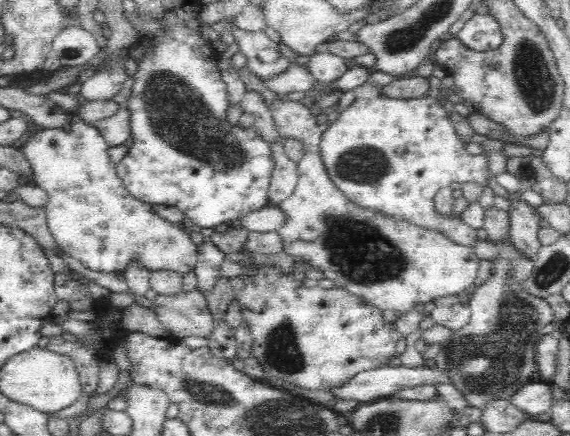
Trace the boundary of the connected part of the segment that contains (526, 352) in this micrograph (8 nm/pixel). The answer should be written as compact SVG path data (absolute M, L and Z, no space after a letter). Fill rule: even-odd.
M509 237L502 241L492 242L496 244L497 257L488 260L492 262L490 277L485 283L473 289L474 293L468 306L469 323L459 331L452 333L452 336L443 342L442 349L435 357L435 365L449 373L449 383L460 391L468 406L474 406L479 410L494 399L510 400L522 385L526 385L531 377L537 375L535 348L542 340L542 328L554 321L553 310L546 299L528 294L528 291L524 290L524 282L534 271L534 260L524 255Z

